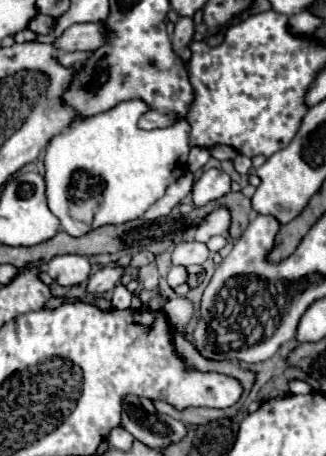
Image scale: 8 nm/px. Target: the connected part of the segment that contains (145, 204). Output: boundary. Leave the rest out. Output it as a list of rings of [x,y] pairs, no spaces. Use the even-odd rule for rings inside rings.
[[[139,99],[119,103],[111,111],[105,111],[101,115],[71,125],[61,135],[55,135],[47,145],[45,151],[47,203],[49,209],[59,217],[61,229],[65,233],[79,237],[103,225],[117,225],[139,219],[157,199],[161,199],[165,189],[187,171],[187,157],[191,149],[189,123],[185,119],[179,119],[171,127],[143,131],[137,127],[137,121],[147,109],[149,107]]]

